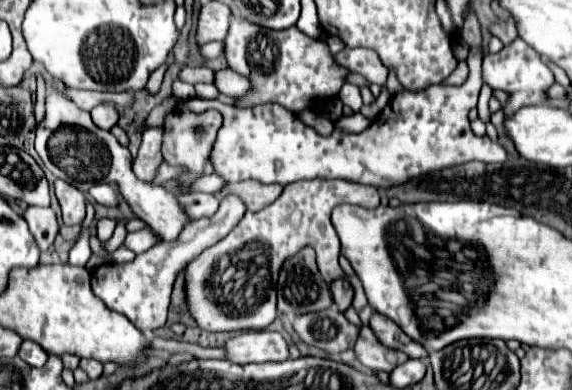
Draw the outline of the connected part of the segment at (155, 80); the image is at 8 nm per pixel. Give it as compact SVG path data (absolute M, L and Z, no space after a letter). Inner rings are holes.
M163 64L161 68L157 68L151 76L149 76L149 82L147 82L147 90L151 92L151 94L155 94L157 90L159 90L159 86L161 86L161 80L163 80L163 74L167 72L167 68L169 68L169 64Z

